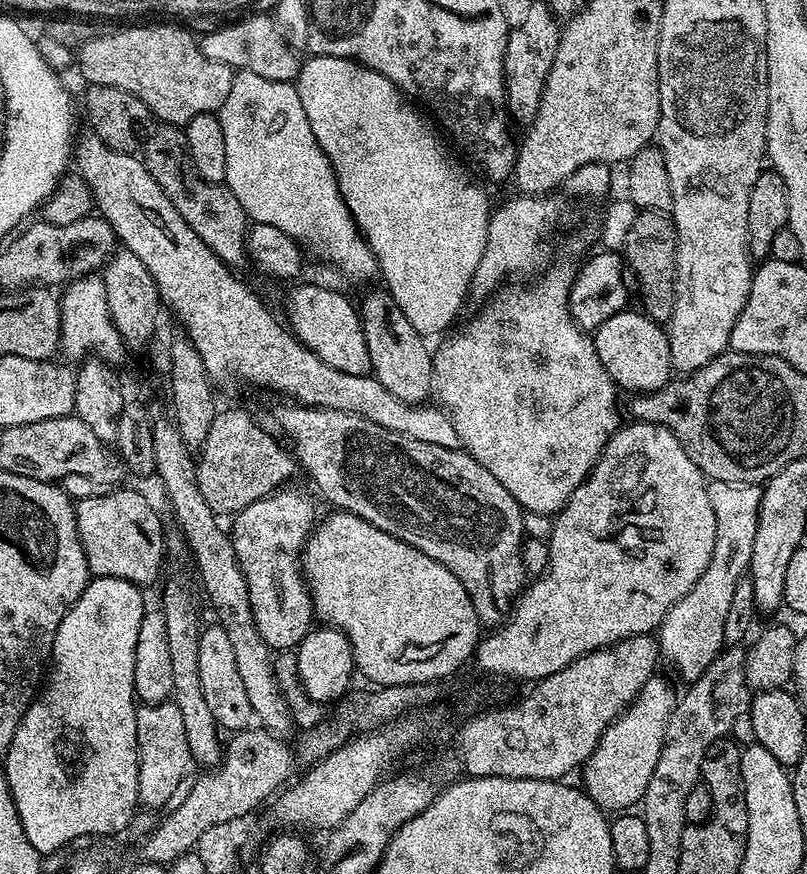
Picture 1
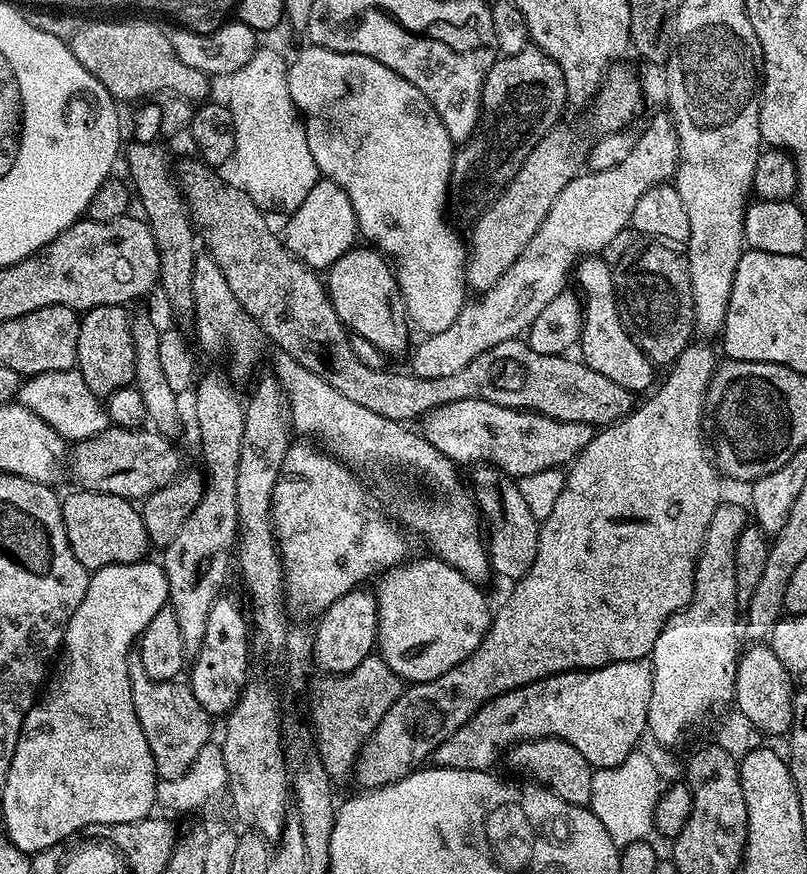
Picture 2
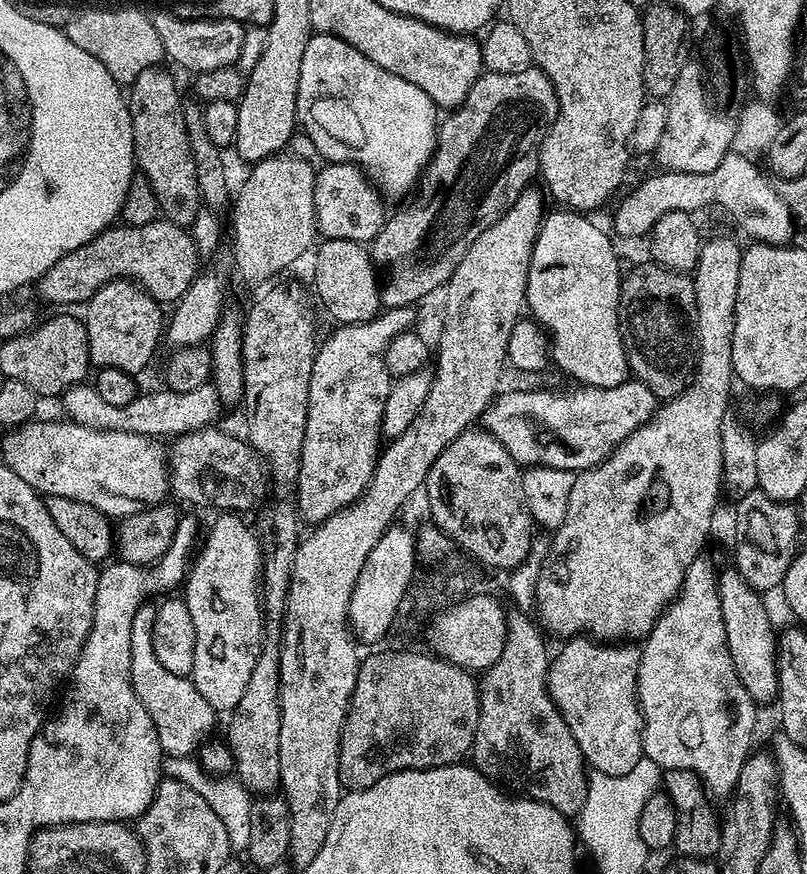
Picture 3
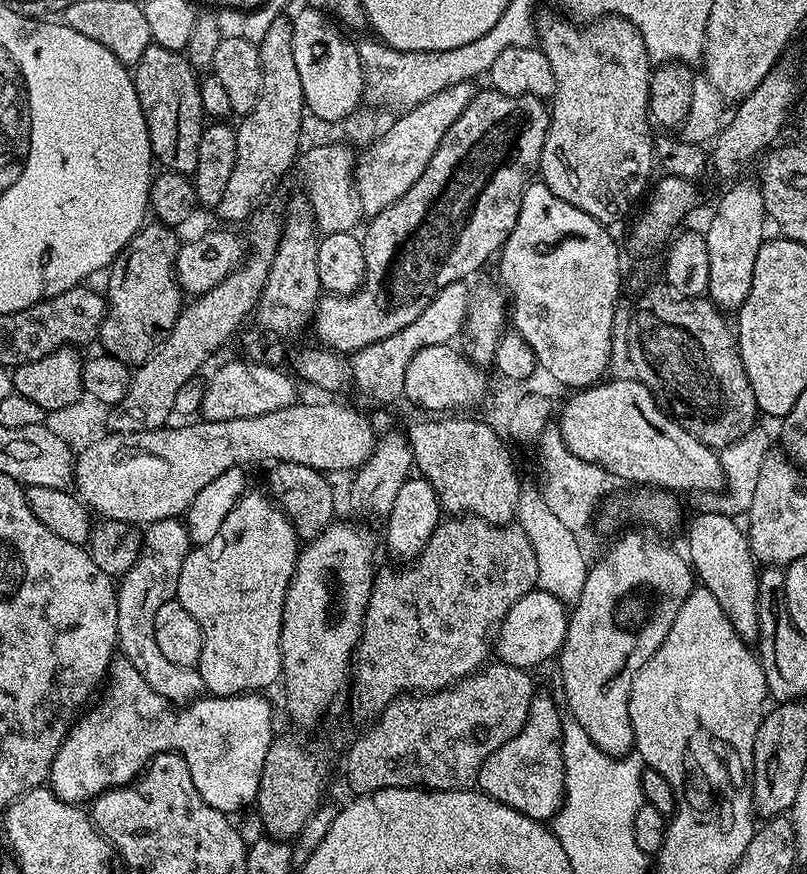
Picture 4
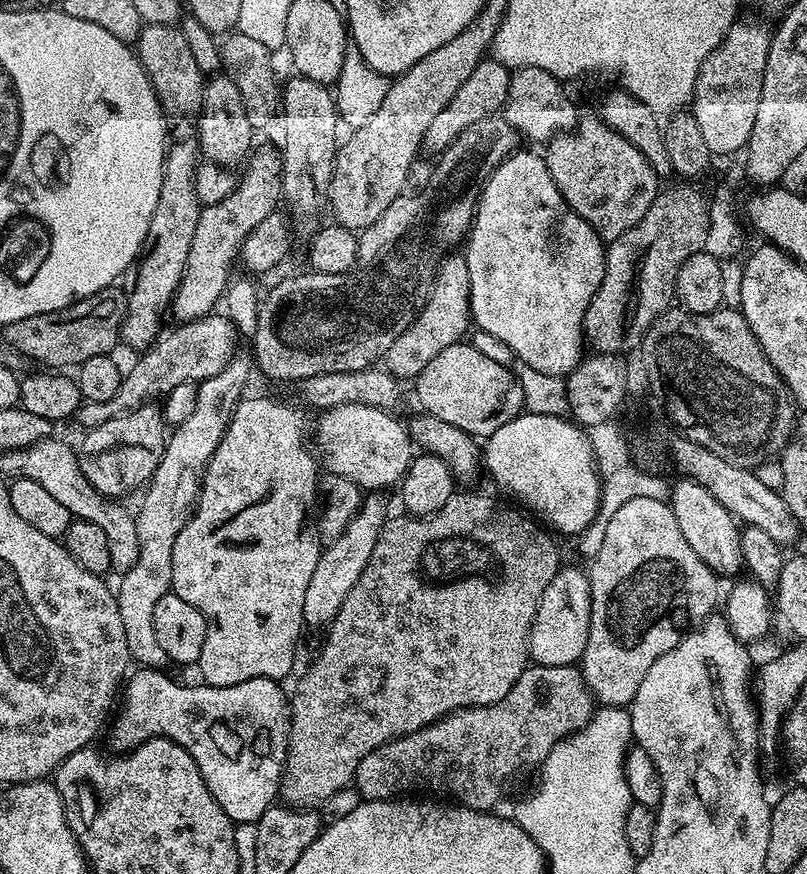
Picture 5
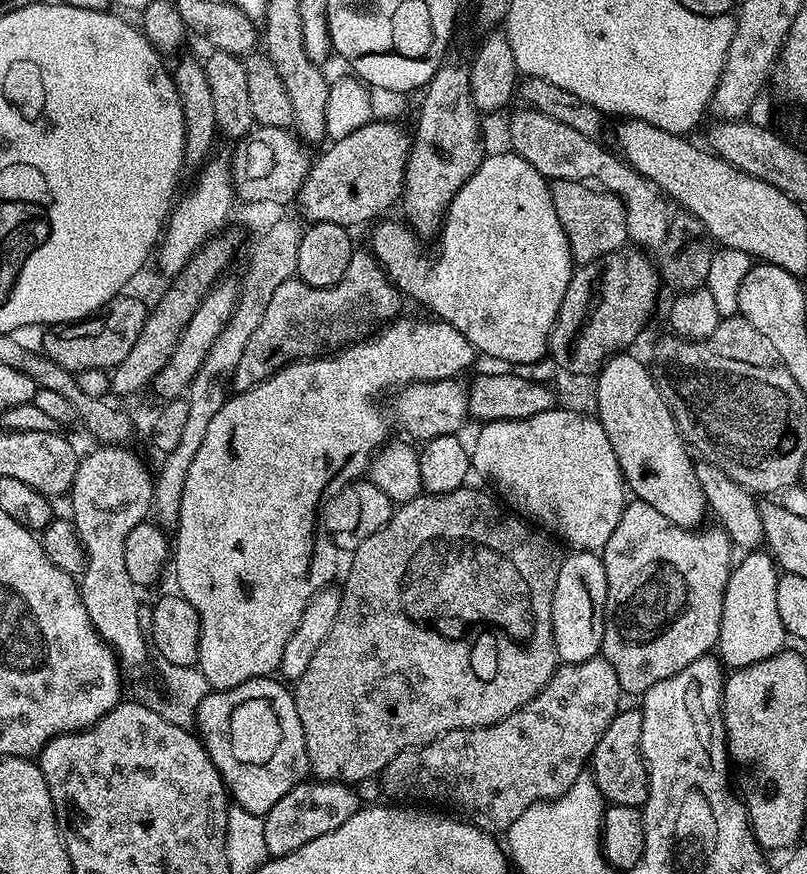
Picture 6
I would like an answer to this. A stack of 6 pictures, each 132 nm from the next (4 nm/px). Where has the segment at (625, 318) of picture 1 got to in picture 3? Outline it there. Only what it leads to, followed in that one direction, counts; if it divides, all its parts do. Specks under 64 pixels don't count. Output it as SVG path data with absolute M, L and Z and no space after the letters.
M556 210L560 212L549 211L540 224L540 233L534 242L534 250L530 258L530 270L528 271L528 299L526 301L527 311L531 319L535 320L541 328L548 334L550 341L550 360L553 365L557 364L568 376L573 376L575 383L589 388L609 388L618 386L622 381L629 379L630 369L628 359L624 353L624 343L620 337L620 281L622 271L620 272L620 260L616 257L616 248L612 245L613 237L603 232L596 224L591 224L587 215L581 214L575 210Z

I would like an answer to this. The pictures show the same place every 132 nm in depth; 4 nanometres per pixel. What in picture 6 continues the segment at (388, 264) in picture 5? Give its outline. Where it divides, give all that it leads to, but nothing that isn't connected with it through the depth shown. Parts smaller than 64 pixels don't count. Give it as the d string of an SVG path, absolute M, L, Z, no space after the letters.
M368 250L353 251L350 266L346 266L346 274L342 274L340 281L329 288L312 288L298 278L282 282L282 286L274 290L274 295L266 306L266 314L262 314L262 322L258 322L258 330L250 334L250 343L246 345L246 350L232 375L231 387L236 392L248 392L263 380L269 380L276 371L285 368L287 364L292 364L295 360L307 360L327 353L329 350L339 350L373 335L385 324L401 315L400 300L402 301L400 289L389 280L375 256Z

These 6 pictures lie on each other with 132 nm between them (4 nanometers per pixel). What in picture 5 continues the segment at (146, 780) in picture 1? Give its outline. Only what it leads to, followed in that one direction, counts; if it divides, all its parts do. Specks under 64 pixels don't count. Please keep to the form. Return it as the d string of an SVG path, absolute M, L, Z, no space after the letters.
M233 356L232 361L221 372L214 374L214 378L200 381L195 409L190 418L175 425L173 432L176 433L167 437L156 473L148 481L143 493L145 496L140 504L140 512L138 508L135 513L140 542L138 562L134 562L134 566L119 577L120 588L116 592L116 601L122 614L122 626L126 630L131 659L138 660L136 662L139 665L163 669L169 663L166 650L158 646L158 637L154 634L154 606L158 606L159 600L171 589L174 541L178 539L178 534L182 534L182 526L186 526L196 510L204 472L208 469L214 450L218 450L222 442L234 410L245 395L248 364L250 368L249 357L245 356Z

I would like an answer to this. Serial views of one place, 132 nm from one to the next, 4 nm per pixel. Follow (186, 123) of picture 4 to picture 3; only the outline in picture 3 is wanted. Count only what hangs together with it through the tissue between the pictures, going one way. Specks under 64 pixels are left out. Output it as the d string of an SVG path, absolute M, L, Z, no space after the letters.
M153 66L142 70L138 78L133 80L126 96L128 113L132 119L134 134L134 161L139 175L144 176L156 195L156 206L159 215L171 224L190 226L194 218L202 211L202 201L198 190L198 170L194 170L194 154L190 154L190 134L186 130L184 117L184 100L180 96L180 88L176 80L164 69L164 66Z

